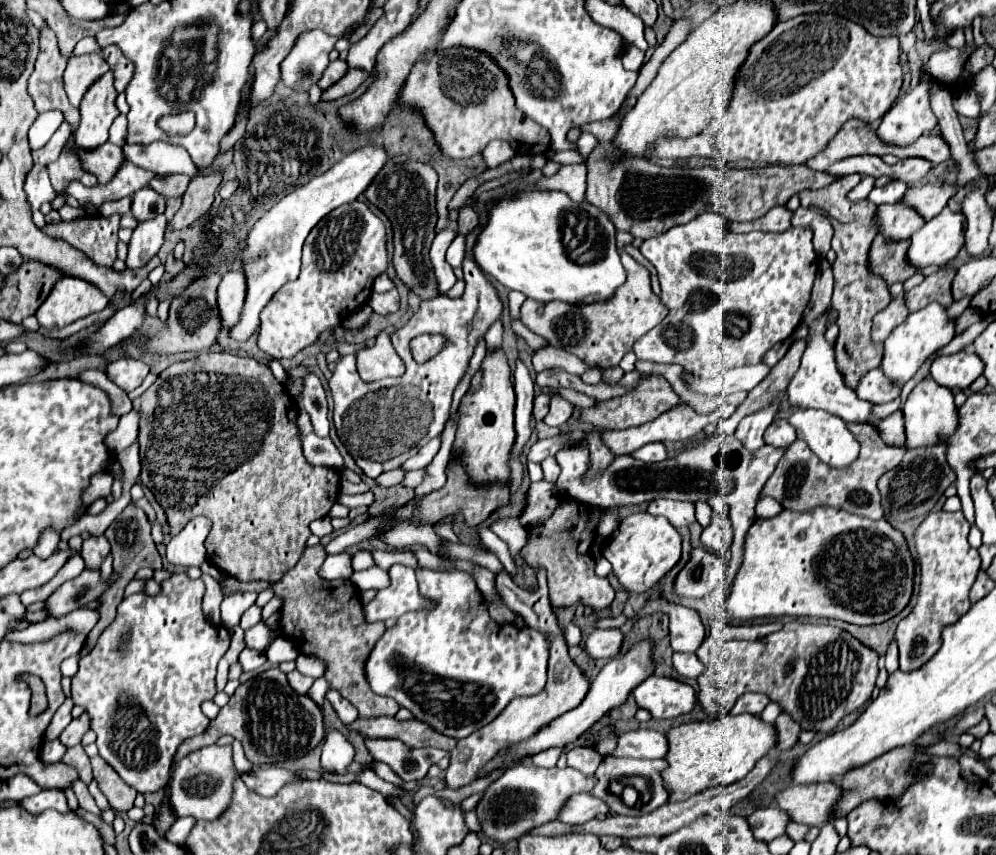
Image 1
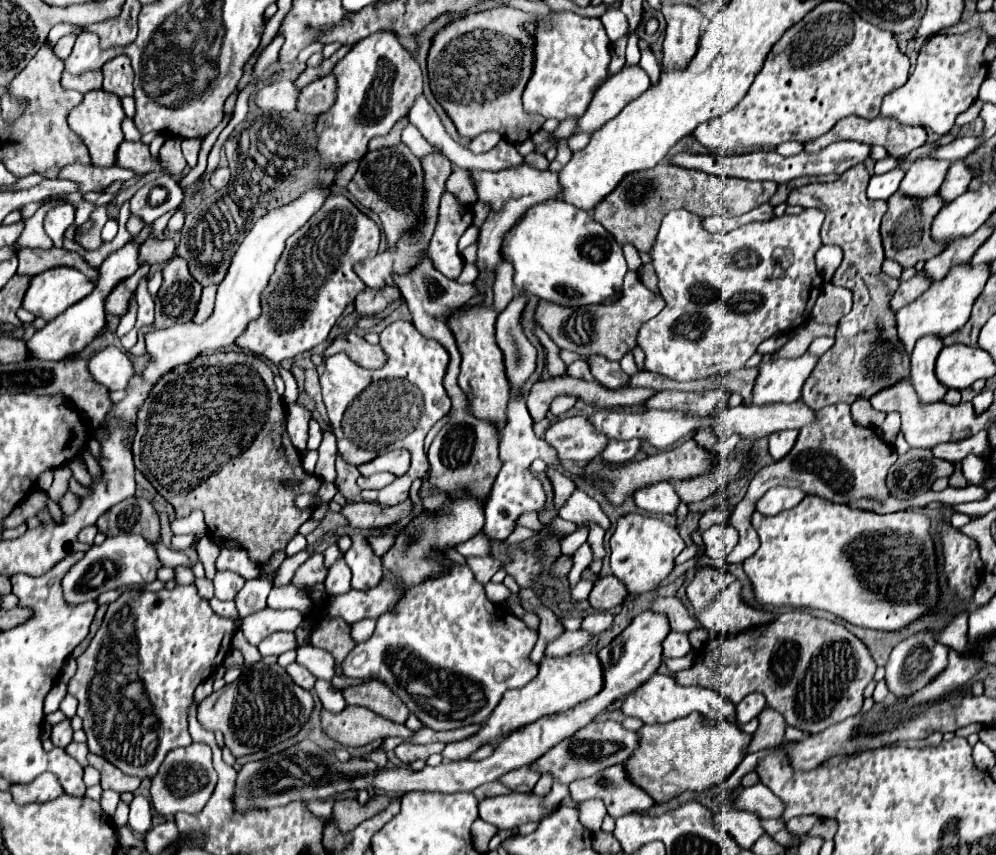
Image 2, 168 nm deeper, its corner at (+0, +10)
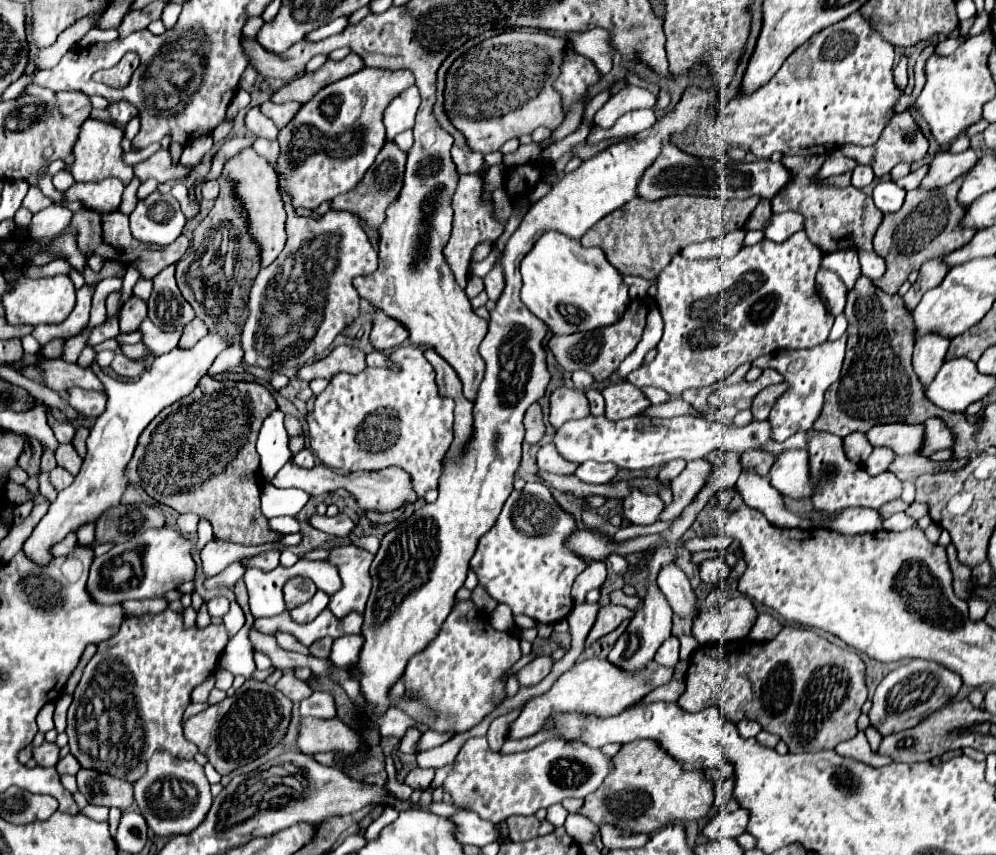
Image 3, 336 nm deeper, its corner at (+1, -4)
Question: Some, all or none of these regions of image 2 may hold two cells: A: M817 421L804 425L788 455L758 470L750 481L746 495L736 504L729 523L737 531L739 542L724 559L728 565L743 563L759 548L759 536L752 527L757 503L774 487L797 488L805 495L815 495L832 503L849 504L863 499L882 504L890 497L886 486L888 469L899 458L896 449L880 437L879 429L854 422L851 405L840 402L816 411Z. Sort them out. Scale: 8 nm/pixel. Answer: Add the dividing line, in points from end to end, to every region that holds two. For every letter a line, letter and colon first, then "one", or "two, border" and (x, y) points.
A: one

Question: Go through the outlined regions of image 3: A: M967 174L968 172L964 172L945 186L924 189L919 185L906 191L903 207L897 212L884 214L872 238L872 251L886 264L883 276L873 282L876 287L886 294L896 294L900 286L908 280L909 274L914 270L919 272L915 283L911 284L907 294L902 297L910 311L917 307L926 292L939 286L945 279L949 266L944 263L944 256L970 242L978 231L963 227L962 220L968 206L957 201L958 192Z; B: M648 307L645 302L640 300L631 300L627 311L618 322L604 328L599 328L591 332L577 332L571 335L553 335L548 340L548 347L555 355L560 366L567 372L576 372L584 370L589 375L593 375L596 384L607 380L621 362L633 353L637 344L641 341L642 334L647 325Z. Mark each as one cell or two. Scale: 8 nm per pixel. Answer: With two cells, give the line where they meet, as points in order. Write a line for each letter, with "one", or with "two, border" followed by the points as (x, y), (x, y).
A: two, border (943, 257), (932, 257), (926, 260), (918, 271)
B: one

